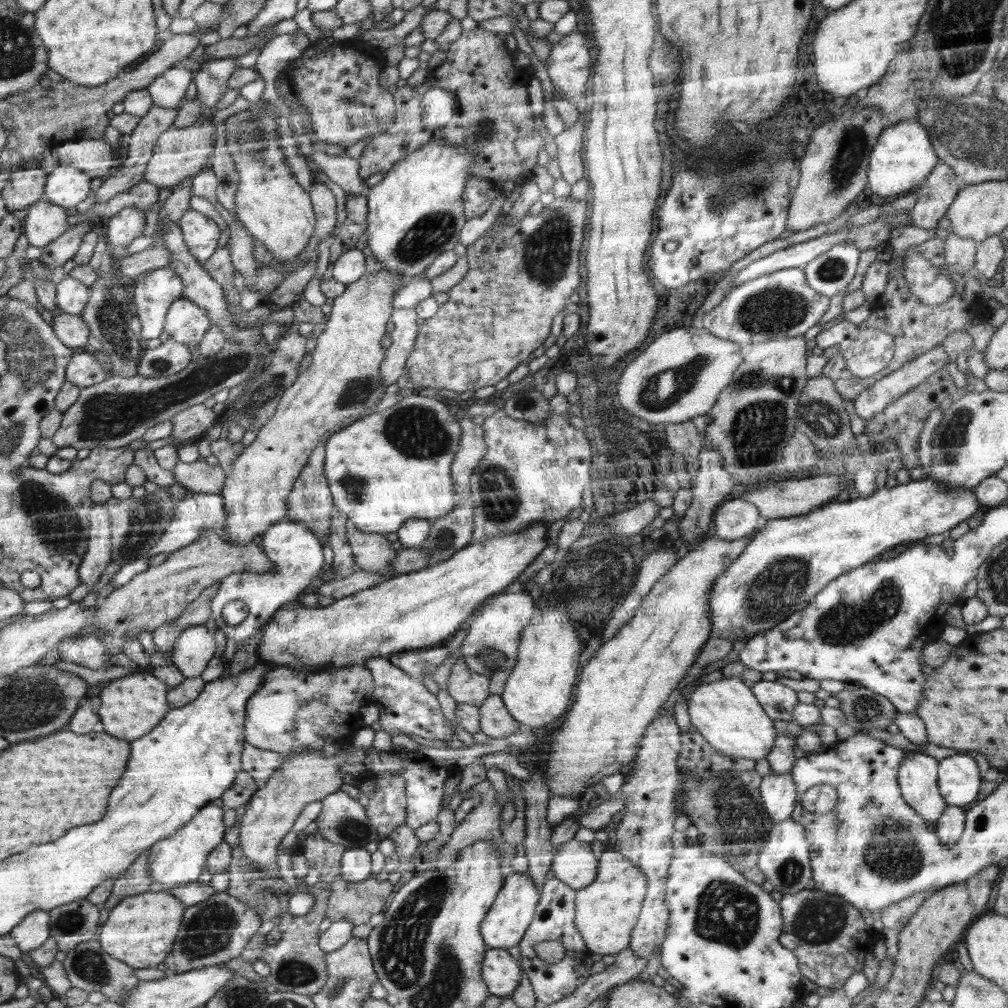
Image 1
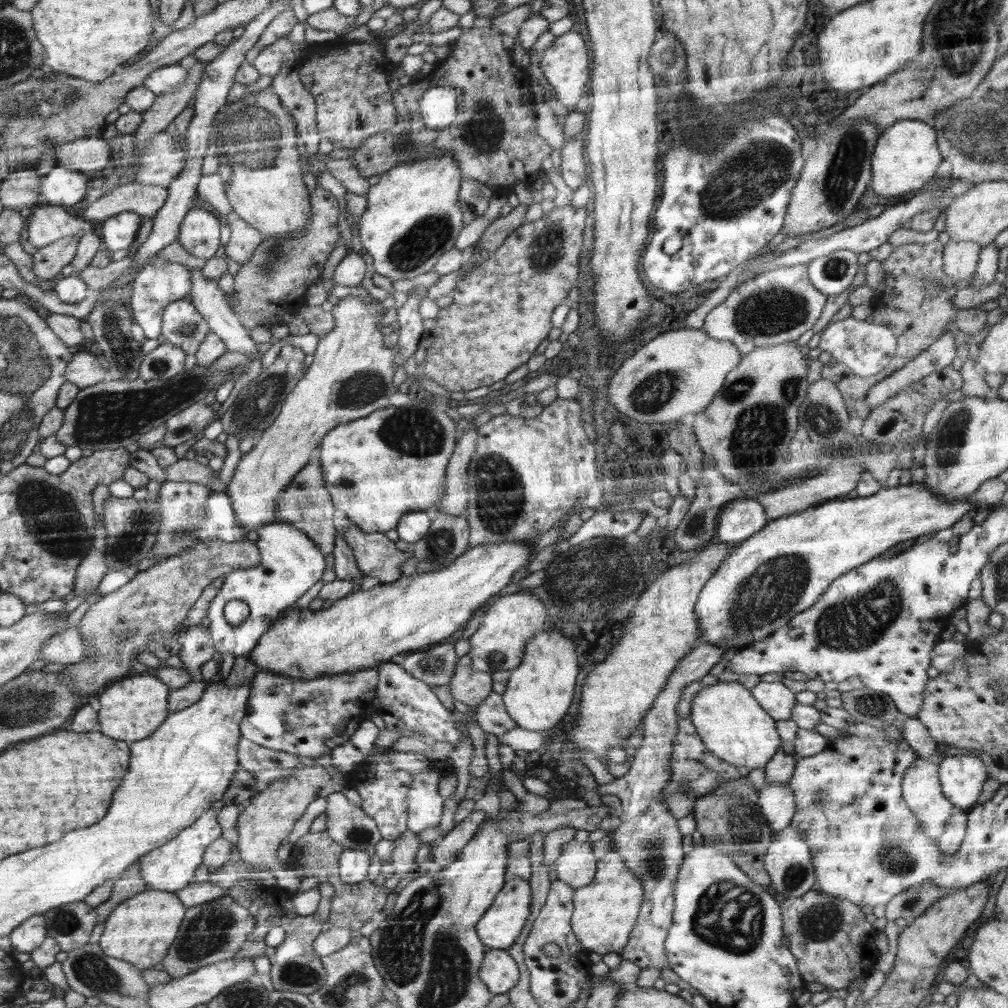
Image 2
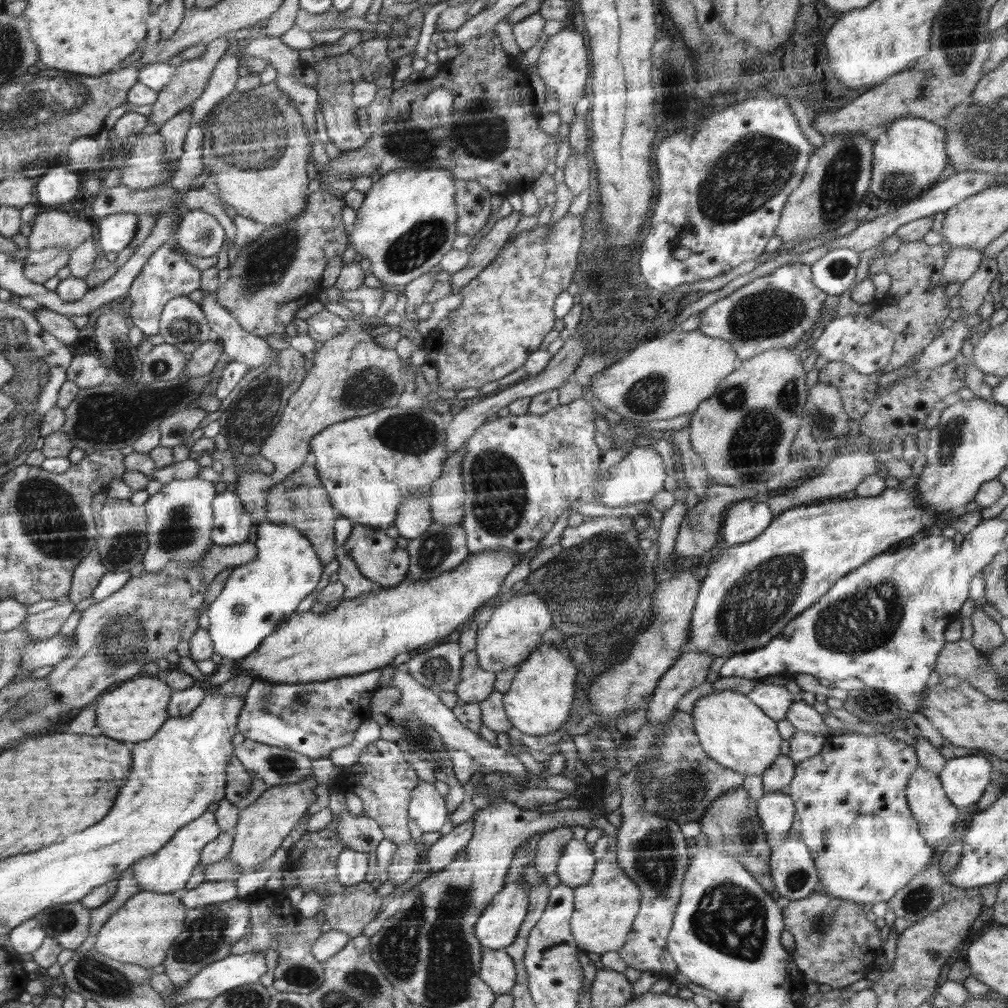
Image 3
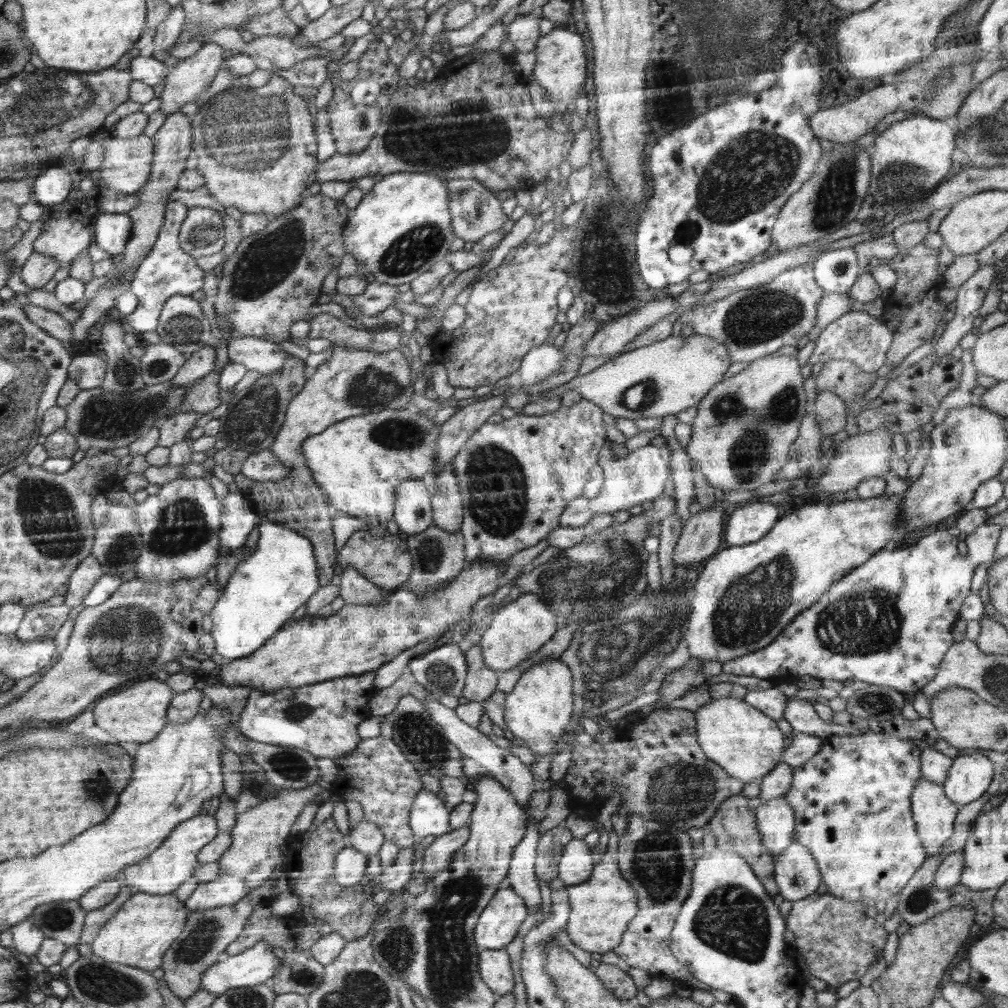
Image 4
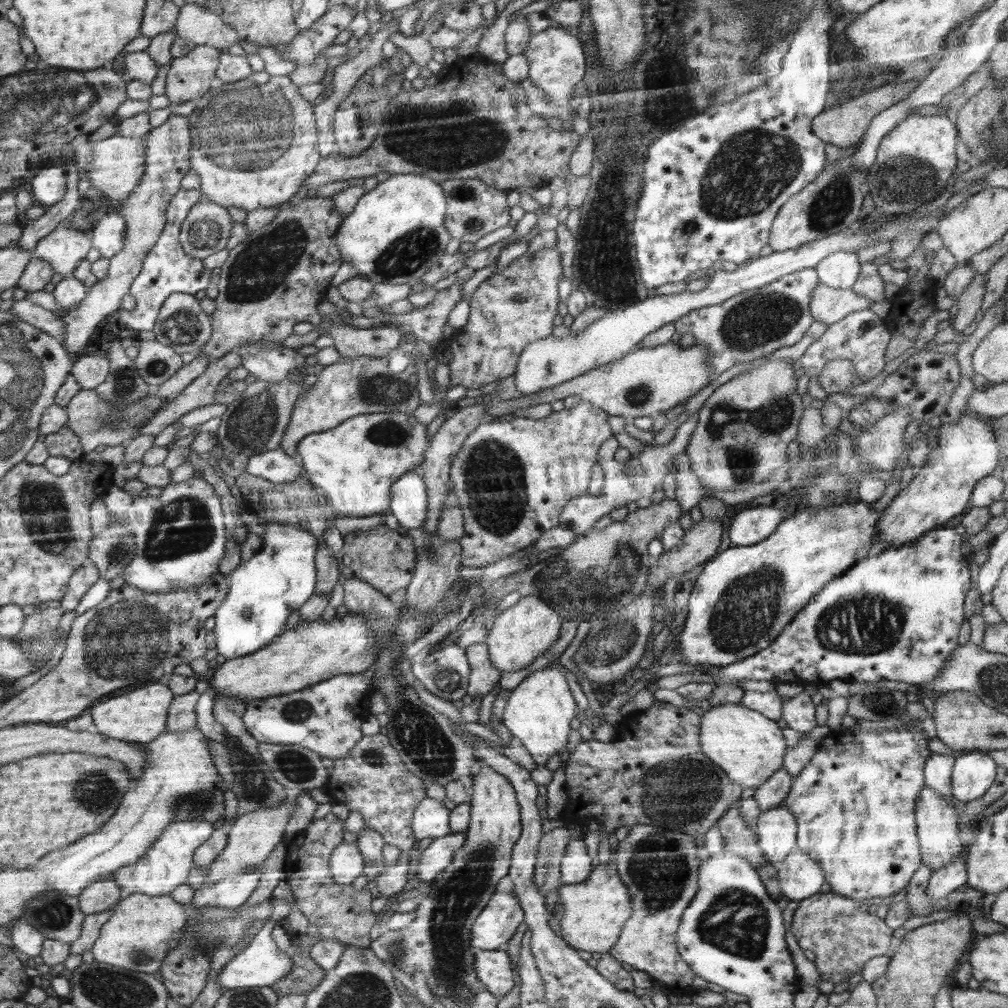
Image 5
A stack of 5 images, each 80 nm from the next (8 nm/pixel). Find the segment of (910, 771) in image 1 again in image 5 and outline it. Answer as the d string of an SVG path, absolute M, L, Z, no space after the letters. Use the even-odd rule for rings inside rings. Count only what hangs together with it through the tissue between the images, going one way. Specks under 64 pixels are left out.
M925 786L918 795L916 804L917 837L922 853L921 861L928 865L932 872L942 869L945 864L956 857L962 857L966 846L959 840L959 823L956 808L944 800L934 789Z

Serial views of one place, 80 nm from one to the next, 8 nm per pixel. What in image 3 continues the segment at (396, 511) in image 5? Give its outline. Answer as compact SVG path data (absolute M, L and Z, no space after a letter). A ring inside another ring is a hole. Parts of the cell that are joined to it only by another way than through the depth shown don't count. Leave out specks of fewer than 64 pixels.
M409 498L397 511L393 526L398 528L399 536L418 538L433 522L433 514L426 498Z

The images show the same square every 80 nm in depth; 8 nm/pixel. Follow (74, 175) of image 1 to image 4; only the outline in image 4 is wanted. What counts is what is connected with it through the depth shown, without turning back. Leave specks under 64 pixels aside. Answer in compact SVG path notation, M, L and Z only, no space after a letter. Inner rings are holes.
M64 166L46 167L45 172L39 173L33 179L33 193L34 199L40 205L59 205L60 202L64 202L68 198L72 190L72 176L64 170Z

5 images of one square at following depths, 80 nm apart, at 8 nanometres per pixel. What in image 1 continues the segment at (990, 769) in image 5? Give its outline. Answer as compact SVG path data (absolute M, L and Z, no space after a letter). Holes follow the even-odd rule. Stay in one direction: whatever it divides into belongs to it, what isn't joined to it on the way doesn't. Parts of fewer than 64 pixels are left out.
M959 752L939 762L937 785L940 796L948 805L967 808L973 804L982 781L976 760L966 752Z

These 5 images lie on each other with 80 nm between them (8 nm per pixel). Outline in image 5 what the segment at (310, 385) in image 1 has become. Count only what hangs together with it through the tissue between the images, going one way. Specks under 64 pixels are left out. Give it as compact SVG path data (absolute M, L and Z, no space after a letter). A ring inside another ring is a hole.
M393 352L380 358L372 356L340 357L337 362L326 365L318 375L317 383L306 393L302 392L292 409L279 449L294 456L299 443L308 435L337 427L345 420L361 414L403 412L418 408L417 369L413 356L408 356L408 365L402 370L390 370Z

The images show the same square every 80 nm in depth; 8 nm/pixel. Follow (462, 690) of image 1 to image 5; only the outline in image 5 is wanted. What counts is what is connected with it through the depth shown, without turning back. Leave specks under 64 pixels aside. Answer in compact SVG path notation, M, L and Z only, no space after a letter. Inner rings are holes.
M485 642L474 643L465 648L465 655L471 670L467 695L483 698L496 686L500 671L494 668L489 659L489 647Z

